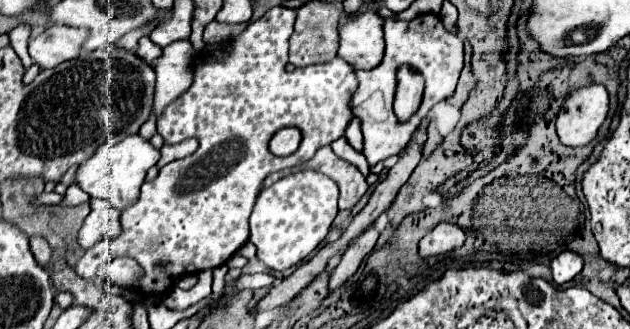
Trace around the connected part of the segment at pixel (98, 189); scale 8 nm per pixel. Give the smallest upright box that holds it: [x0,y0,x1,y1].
[74,134,160,210]

